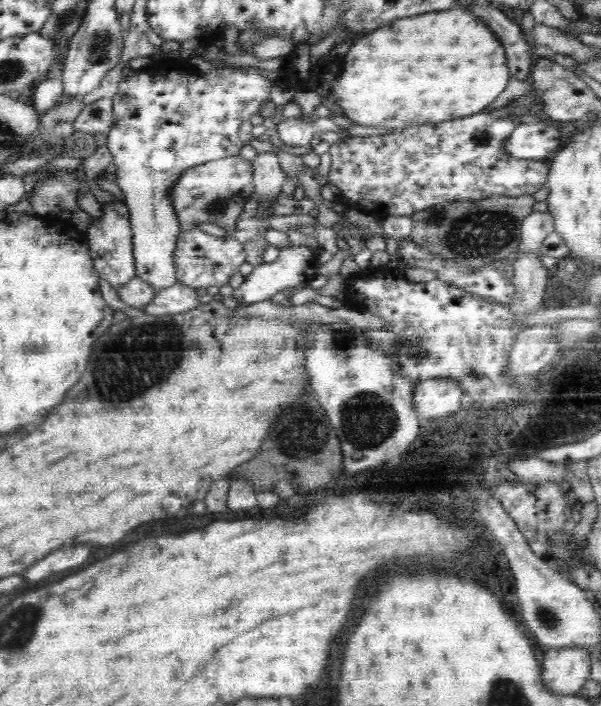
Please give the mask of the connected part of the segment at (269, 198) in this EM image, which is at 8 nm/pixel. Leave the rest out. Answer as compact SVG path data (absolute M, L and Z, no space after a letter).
M257 153L253 160L254 179L252 193L263 204L263 215L259 218L272 218L272 202L278 200L287 175L282 171L275 153Z

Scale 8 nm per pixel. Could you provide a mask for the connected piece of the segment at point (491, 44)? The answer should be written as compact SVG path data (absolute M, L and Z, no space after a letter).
M456 6L394 22L360 37L345 54L346 64L334 84L334 94L344 110L342 114L355 124L394 130L459 119L482 112L506 90L511 77L504 45L486 23L480 22L480 17L476 20L472 12L464 12L464 7Z

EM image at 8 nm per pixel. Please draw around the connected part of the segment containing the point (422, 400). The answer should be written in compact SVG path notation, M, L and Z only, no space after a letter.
M433 377L420 381L412 393L418 419L438 419L463 412L465 394L451 377Z

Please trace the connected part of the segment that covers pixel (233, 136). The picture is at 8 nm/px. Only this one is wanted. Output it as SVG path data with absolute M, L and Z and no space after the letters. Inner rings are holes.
M174 59L153 63L132 76L122 76L118 82L118 92L112 98L114 124L108 132L107 147L113 156L112 164L116 166L116 183L122 189L129 208L136 277L156 292L178 283L173 252L182 230L171 201L171 188L187 168L239 155L243 147L238 135L242 122L258 114L264 102L270 102L274 84L264 78L258 68L241 67L236 70L220 68L201 74L187 67L184 61Z

